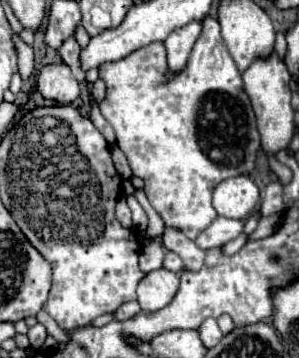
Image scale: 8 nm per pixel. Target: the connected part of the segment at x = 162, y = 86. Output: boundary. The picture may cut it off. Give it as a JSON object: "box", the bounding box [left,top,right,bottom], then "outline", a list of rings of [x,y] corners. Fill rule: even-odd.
{"box":[99,16,259,240],"outline":[[[209,16],[203,20],[203,24],[217,24],[217,30],[205,28],[201,32],[189,56],[187,68],[179,76],[165,74],[165,46],[161,42],[139,48],[125,60],[109,62],[99,68],[99,76],[107,84],[107,96],[99,108],[117,134],[117,146],[127,156],[133,176],[143,178],[143,190],[151,206],[163,218],[165,226],[183,230],[189,240],[195,240],[217,218],[211,204],[213,188],[231,176],[253,172],[259,150],[255,114],[243,90],[241,74],[237,72],[237,66],[223,44],[219,22]]]}

